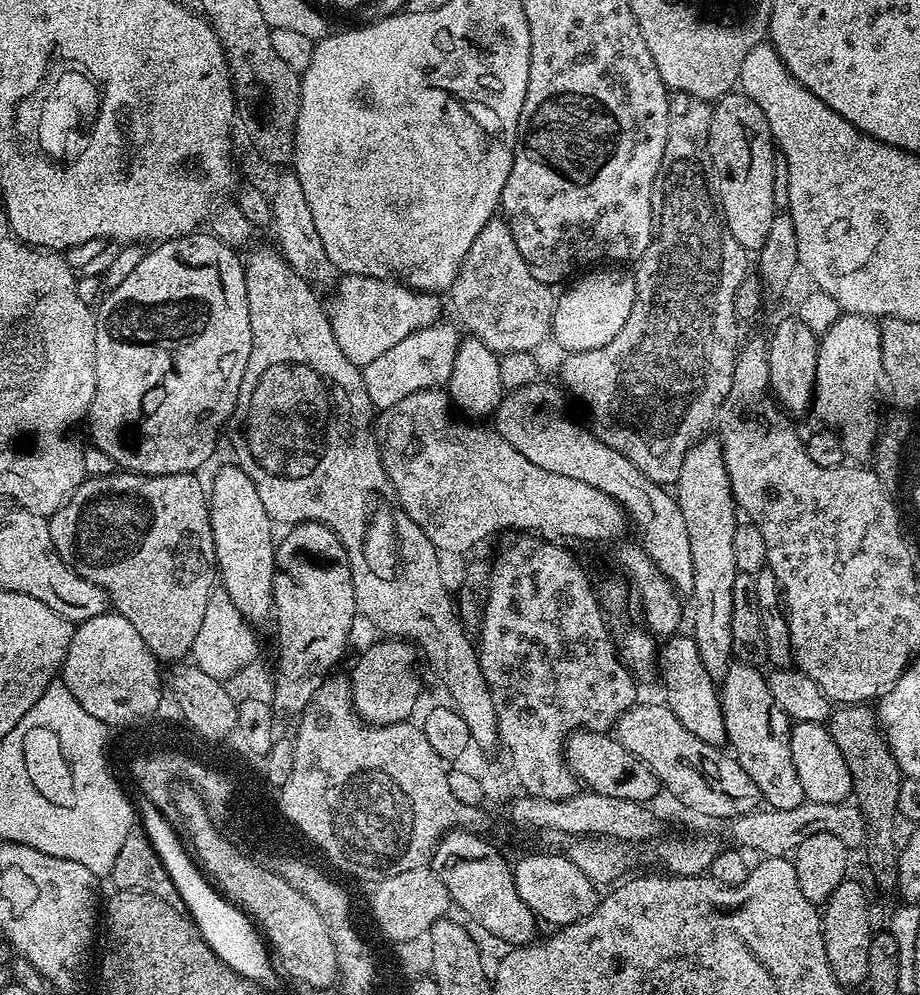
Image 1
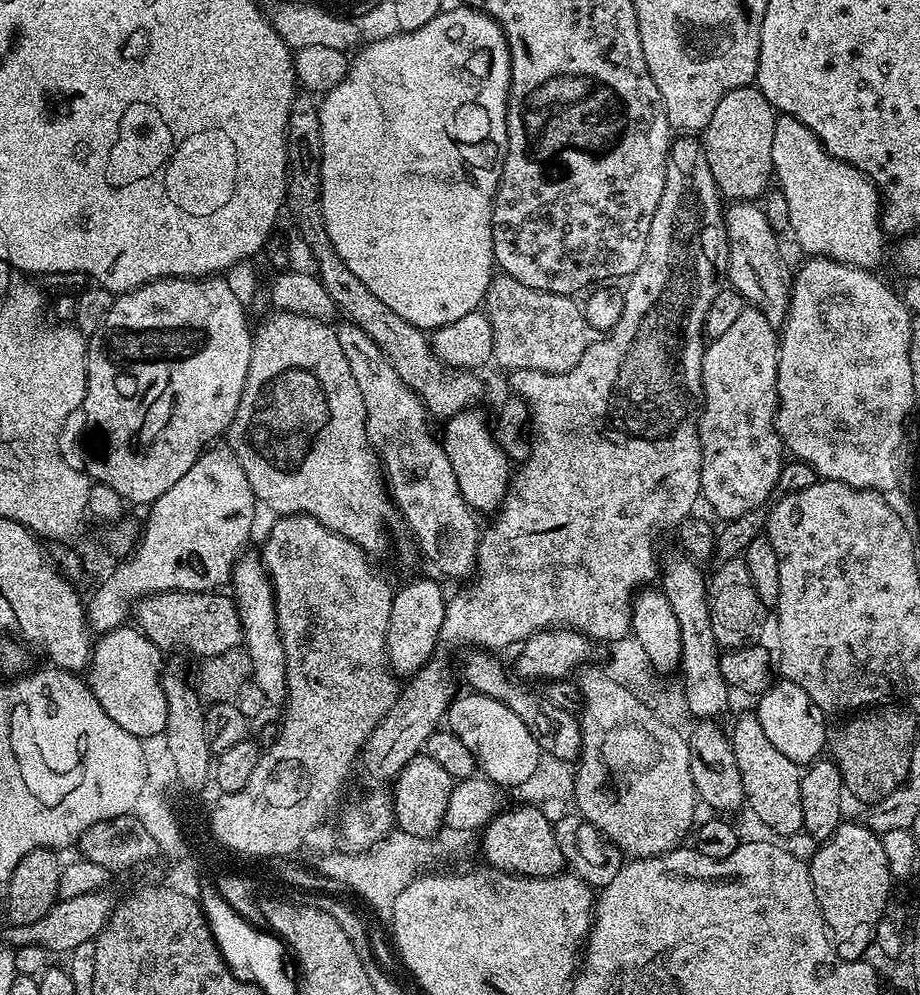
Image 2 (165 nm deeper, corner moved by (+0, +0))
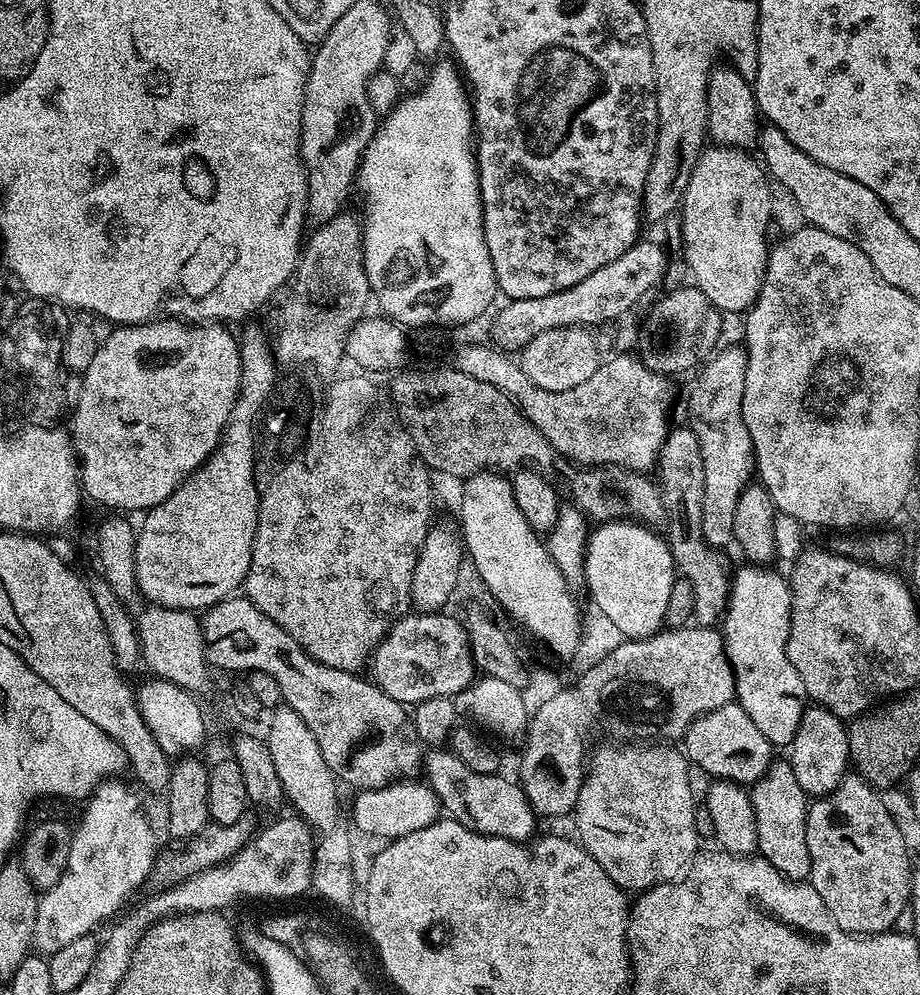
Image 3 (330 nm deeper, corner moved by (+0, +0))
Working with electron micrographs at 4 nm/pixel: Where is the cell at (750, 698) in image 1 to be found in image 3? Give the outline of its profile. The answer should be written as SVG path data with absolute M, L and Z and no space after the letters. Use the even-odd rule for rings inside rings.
M777 759L768 767L768 773L757 784L751 785L750 795L754 806L754 818L758 822L758 852L774 870L778 870L787 880L804 882L812 875L810 850L806 847L806 818L808 817L809 797L804 795L802 786L798 786L798 778L794 778L794 770L787 759Z

